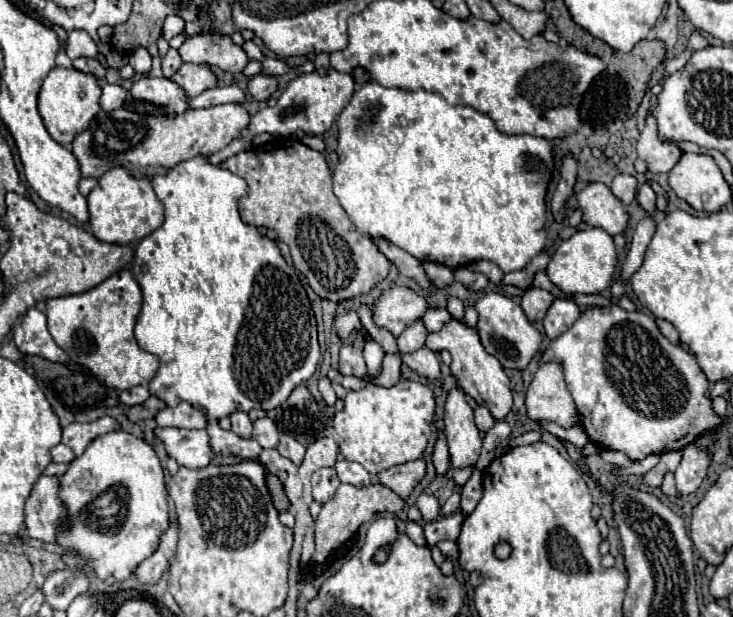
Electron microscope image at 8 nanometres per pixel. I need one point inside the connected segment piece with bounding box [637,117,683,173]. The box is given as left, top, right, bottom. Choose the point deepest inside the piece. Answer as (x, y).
(661, 156)

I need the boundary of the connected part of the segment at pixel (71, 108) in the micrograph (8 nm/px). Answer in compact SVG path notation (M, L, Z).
M55 67L43 81L41 91L39 91L39 113L43 117L43 123L49 131L49 135L61 143L69 145L75 135L87 129L89 121L99 113L99 97L101 97L101 87L93 75L81 73L77 69L61 69Z

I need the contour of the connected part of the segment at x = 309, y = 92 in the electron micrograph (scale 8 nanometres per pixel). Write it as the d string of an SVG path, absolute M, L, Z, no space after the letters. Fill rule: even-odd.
M329 69L327 75L319 75L317 71L301 75L293 79L283 95L277 99L275 107L265 107L259 109L253 117L251 123L243 129L243 135L239 139L233 139L225 149L213 153L207 157L211 165L221 165L225 159L231 155L237 155L239 151L251 149L251 139L259 133L271 133L271 135L293 135L297 131L305 131L307 135L323 135L335 121L335 117L343 111L343 107L349 103L351 95L355 91L355 81L347 73L339 73L335 69Z

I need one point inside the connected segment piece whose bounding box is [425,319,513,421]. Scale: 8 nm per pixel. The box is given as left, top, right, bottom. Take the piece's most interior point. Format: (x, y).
(479, 374)

